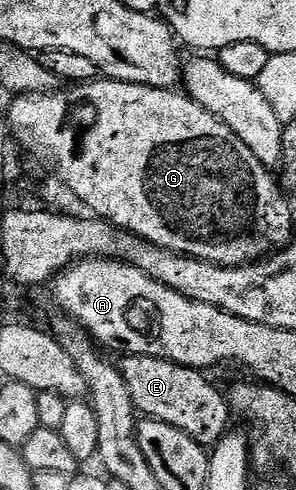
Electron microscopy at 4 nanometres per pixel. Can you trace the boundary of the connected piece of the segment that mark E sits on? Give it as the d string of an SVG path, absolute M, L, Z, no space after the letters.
M161 357L123 358L118 368L122 379L126 379L126 387L130 387L130 399L134 399L137 414L145 418L161 421L170 427L178 427L178 431L186 431L194 440L205 447L215 446L229 432L228 417L230 406L227 396L219 393L205 374L189 365L179 365Z

